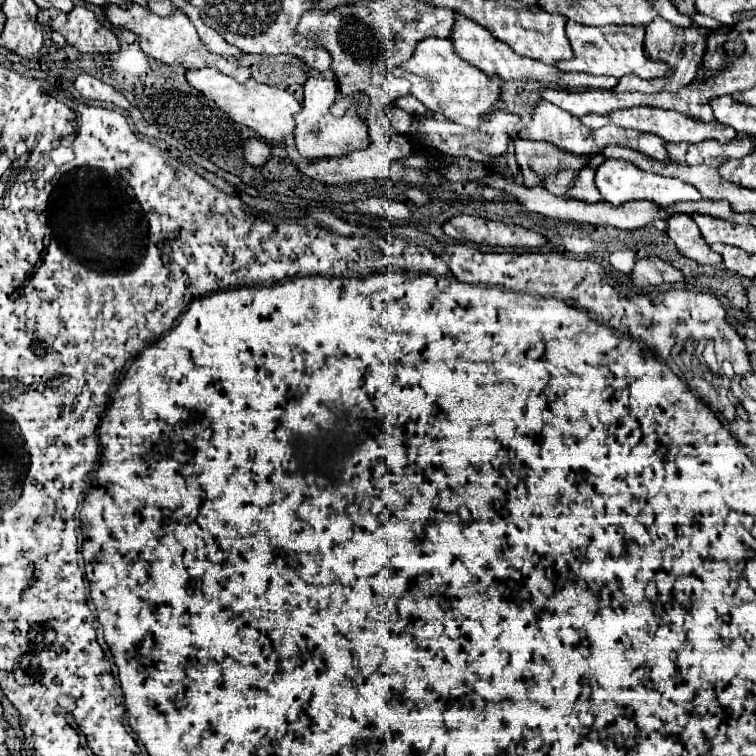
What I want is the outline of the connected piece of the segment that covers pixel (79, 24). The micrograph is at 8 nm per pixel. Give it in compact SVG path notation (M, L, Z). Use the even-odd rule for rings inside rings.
M75 6L69 14L59 12L55 8L39 10L37 22L61 32L67 42L79 52L105 54L119 50L117 36L109 28L105 28L91 10L83 6Z

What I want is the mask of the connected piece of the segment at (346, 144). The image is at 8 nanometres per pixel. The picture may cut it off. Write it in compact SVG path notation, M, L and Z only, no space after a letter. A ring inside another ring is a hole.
M309 78L305 82L305 94L303 94L303 110L297 114L295 122L295 142L299 154L309 160L323 160L323 158L341 158L355 150L363 150L367 144L365 138L365 122L355 116L355 112L347 112L343 118L335 118L329 112L329 106L337 98L337 80L333 78Z

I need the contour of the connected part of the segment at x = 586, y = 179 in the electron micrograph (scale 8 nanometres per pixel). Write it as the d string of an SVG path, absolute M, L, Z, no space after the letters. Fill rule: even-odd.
M601 154L589 158L587 166L577 176L577 184L567 192L567 196L583 200L583 202L601 202L601 194L593 182L593 178L595 178L595 170L603 164L603 160L605 158Z

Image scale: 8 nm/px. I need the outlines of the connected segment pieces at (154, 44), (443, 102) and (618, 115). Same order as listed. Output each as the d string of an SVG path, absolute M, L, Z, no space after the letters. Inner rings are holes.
M117 4L113 6L107 6L107 18L113 26L121 26L121 28L127 28L131 32L135 32L141 40L141 48L145 54L161 60L163 64L169 64L169 66L183 66L183 68L205 68L205 66L211 66L211 68L217 68L219 72L235 78L237 82L247 82L251 78L251 72L249 68L245 66L237 66L235 60L225 60L223 56L219 54L213 54L205 48L205 44L201 42L201 38L197 36L197 30L195 26L189 22L189 18L183 14L183 12L175 12L171 16L157 16L153 14L151 10L139 6L139 4L131 4L129 8L121 8Z
M425 38L417 46L413 58L405 62L405 66L395 66L391 74L397 76L394 77L394 83L389 83L395 86L393 96L397 92L399 97L408 94L411 82L411 94L421 100L427 110L431 110L433 114L443 114L445 118L469 128L477 128L501 100L503 82L499 78L481 74L481 70L477 70L475 66L469 66L463 58L457 56L453 42L443 38Z
M627 108L627 110L615 110L607 116L596 113L589 113L580 118L581 122L587 127L596 130L606 124L614 124L621 128L631 128L631 130L639 130L639 132L649 132L649 134L657 134L667 142L701 142L705 138L717 138L721 142L731 140L733 138L733 128L721 126L717 122L705 124L705 122L697 122L695 118L685 118L683 114L677 114L673 110L653 110L653 108Z

